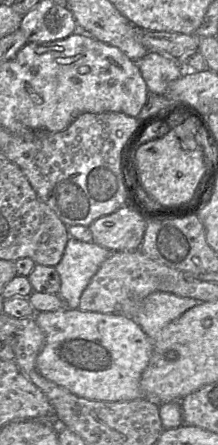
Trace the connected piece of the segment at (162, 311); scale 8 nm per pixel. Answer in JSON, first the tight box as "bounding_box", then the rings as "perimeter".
{"bounding_box":[135,292,199,342],"perimeter":[[[154,292],[143,300],[135,320],[153,342],[166,325],[199,303],[190,297]]]}

